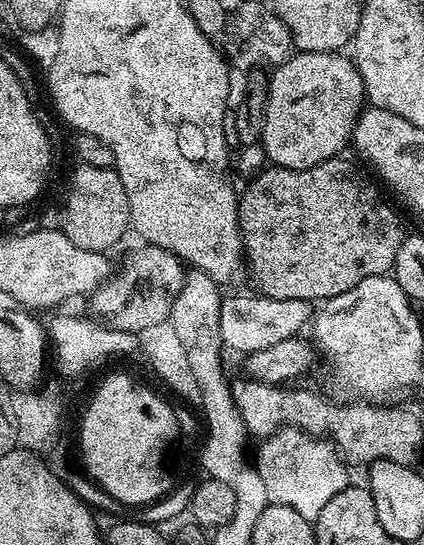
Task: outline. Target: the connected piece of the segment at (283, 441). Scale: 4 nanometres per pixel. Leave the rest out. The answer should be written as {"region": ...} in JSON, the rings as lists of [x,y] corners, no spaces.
{"region":[[[281,427],[260,443],[263,444],[256,455],[254,452],[253,462],[261,473],[261,481],[265,481],[269,503],[289,505],[289,509],[297,509],[301,517],[314,521],[321,509],[325,509],[325,505],[349,485],[347,471],[343,468],[344,460],[330,446],[306,431],[297,427]]]}

